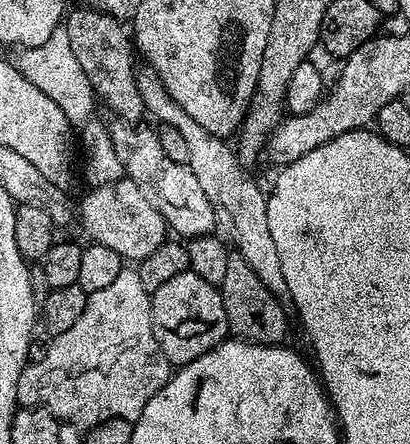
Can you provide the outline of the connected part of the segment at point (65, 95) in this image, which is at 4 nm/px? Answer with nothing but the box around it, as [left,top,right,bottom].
[17,26,97,126]

